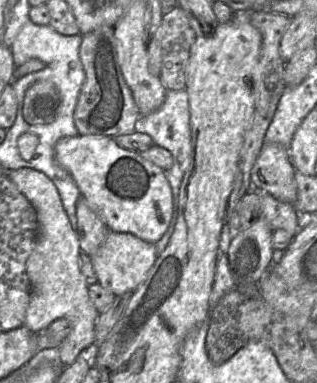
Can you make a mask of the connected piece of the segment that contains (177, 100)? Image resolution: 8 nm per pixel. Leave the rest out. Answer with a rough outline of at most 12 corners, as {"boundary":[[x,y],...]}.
{"boundary":[[167,90],[137,131],[167,149],[165,172],[177,220],[180,187],[193,152],[187,90]]}

